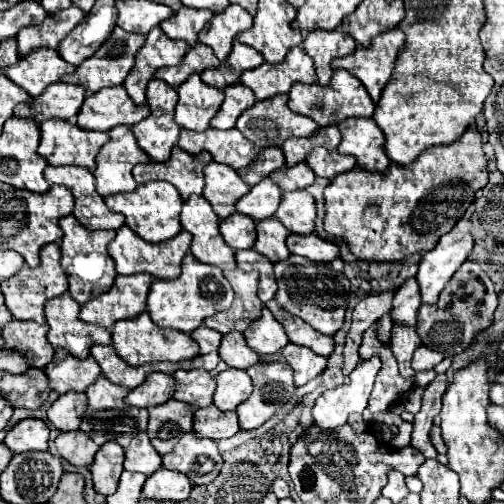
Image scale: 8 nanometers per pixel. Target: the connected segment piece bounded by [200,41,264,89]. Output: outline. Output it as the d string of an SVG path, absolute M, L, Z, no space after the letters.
M234 41L232 53L228 55L228 59L222 65L218 65L216 69L204 69L200 77L208 85L224 89L224 87L240 81L240 75L244 71L254 69L262 63L264 63L264 57L256 49L252 49L248 45L242 45L240 41Z

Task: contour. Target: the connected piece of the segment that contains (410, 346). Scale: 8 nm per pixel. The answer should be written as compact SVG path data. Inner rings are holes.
M394 325L392 327L392 353L398 361L398 369L402 377L414 379L414 369L410 367L412 353L420 347L420 337L416 335L414 327Z

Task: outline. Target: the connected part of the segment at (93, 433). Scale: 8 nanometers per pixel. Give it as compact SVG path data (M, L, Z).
M100 375L100 377L96 379L96 383L88 387L86 395L88 395L88 409L86 409L86 415L82 417L80 429L86 431L96 445L104 445L104 443L108 443L108 441L116 441L116 443L120 443L122 447L128 447L130 441L132 441L132 437L136 437L136 433L146 431L148 411L124 403L124 397L128 395L128 389L126 389L126 387L114 385L112 381L104 379L104 377Z

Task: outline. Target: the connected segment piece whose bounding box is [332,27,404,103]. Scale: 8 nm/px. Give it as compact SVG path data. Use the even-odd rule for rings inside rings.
M396 27L376 35L368 47L358 49L346 57L332 61L332 69L346 69L362 81L370 99L378 103L384 85L390 81L398 51L404 45L404 33Z

